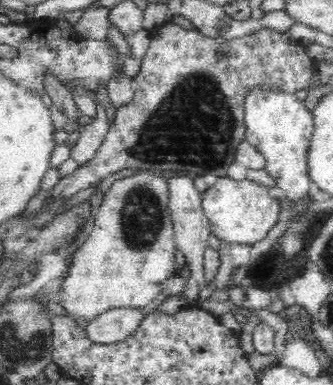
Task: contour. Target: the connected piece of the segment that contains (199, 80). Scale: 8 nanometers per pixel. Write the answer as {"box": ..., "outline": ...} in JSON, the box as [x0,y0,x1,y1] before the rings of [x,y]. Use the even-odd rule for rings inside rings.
{"box":[22,21,317,215],"outline":[[[169,21],[155,26],[150,31],[150,37],[149,49],[140,62],[140,71],[132,79],[133,101],[116,111],[97,153],[72,174],[62,177],[55,187],[37,192],[22,211],[24,215],[43,212],[51,197],[70,199],[81,189],[101,182],[119,169],[129,169],[129,167],[138,170],[147,169],[151,173],[159,169],[171,169],[181,173],[195,173],[197,176],[213,173],[218,177],[225,177],[229,165],[234,161],[237,146],[245,135],[244,97],[249,90],[255,90],[257,86],[267,86],[294,94],[300,89],[314,88],[313,77],[316,74],[317,62],[307,55],[303,44],[292,41],[284,32],[280,33],[273,28],[261,28],[241,39],[228,41],[221,38],[207,38],[197,29],[183,29],[173,21]]]}

